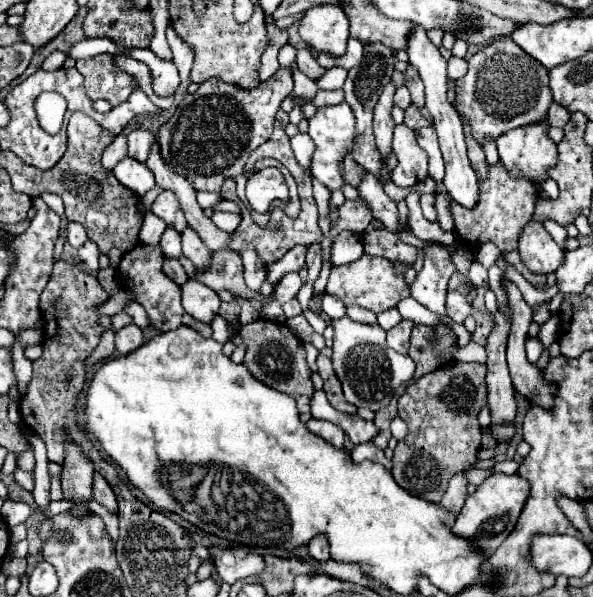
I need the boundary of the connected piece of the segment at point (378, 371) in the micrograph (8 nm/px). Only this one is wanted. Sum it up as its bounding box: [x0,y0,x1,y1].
[330,318,414,412]

